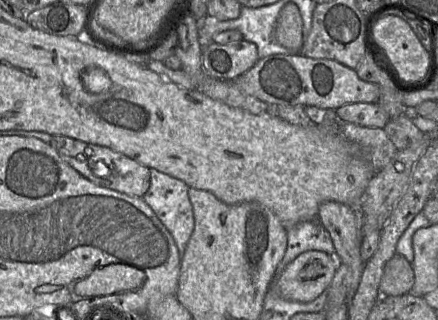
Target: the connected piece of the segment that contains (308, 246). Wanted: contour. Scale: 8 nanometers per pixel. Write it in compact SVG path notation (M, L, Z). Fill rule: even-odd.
M306 221L286 229L287 246L284 256L276 268L276 276L299 254L316 250L334 253L329 233L319 221Z

